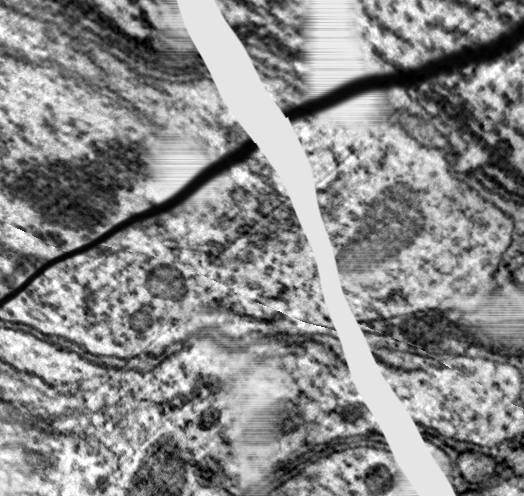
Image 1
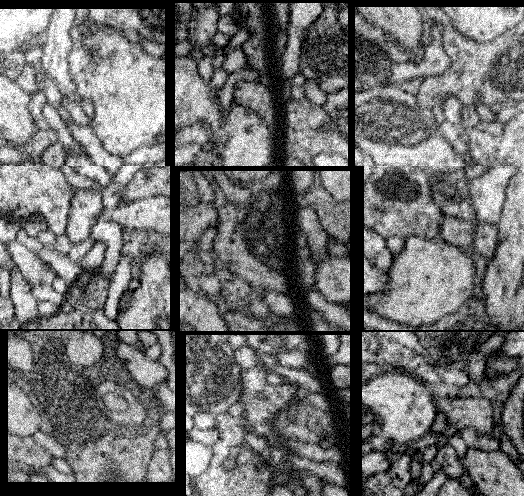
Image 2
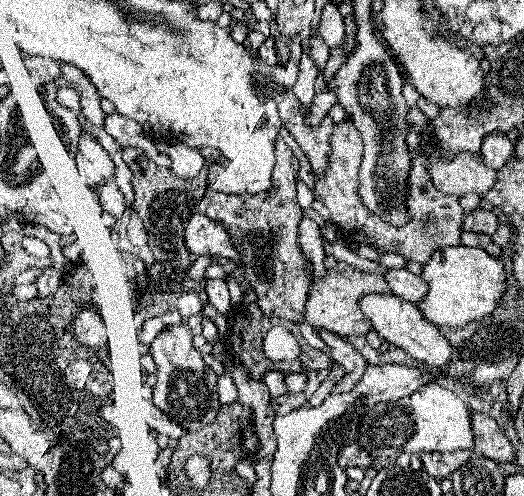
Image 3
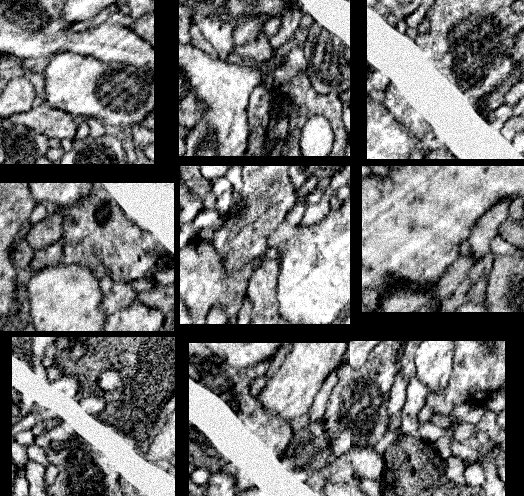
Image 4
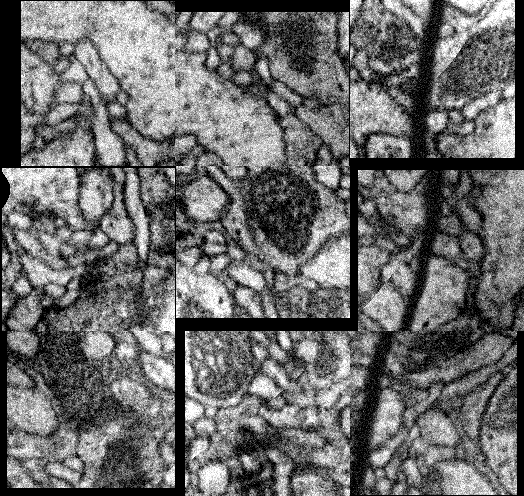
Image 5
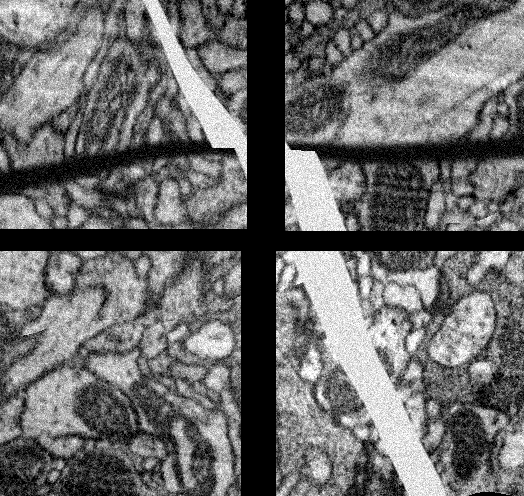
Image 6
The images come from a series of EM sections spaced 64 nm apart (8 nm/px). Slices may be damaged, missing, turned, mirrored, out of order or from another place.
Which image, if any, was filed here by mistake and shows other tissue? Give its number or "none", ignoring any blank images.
1

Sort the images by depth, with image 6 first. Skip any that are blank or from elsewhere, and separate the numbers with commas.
6, 3, 4, 5, 2

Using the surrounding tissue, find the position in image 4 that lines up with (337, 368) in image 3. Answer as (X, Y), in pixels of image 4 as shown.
(194, 21)

